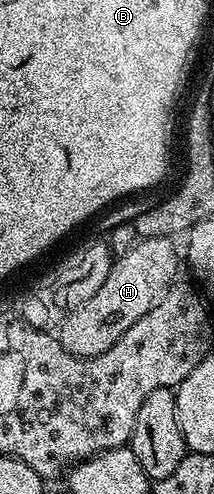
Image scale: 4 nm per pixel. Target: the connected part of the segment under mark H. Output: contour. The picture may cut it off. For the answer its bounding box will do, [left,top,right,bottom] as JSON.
[58,237,177,357]

